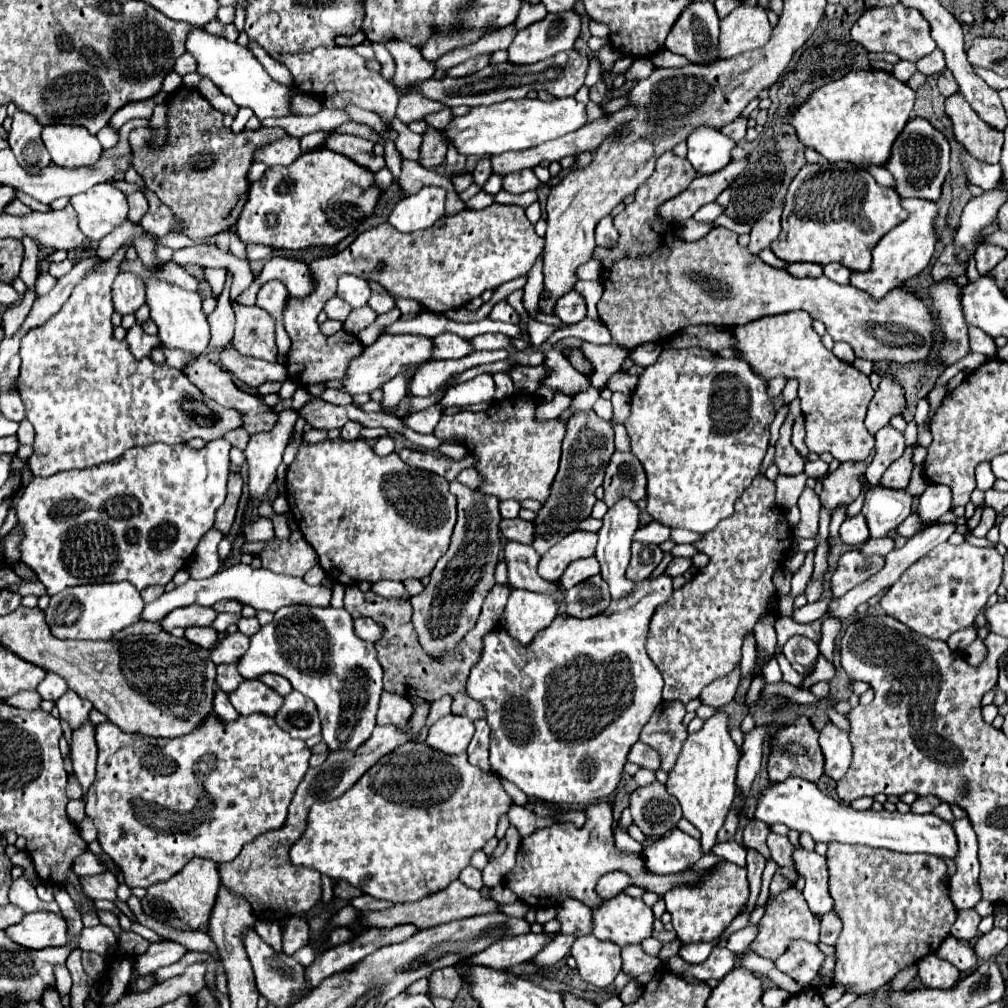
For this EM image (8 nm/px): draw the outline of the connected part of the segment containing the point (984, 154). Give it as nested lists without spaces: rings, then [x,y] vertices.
[[[961,93],[951,95],[945,101],[947,101],[945,115],[951,121],[955,139],[963,143],[965,149],[975,159],[987,163],[999,163],[1003,133],[985,125],[985,121],[979,119],[979,115],[971,109],[971,105],[967,105],[967,99]]]

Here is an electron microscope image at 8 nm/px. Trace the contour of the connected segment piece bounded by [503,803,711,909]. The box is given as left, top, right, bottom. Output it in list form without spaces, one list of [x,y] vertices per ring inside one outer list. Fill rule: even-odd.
[[[595,803],[595,805],[589,805],[587,807],[587,821],[585,821],[585,825],[583,827],[575,827],[573,823],[555,823],[553,827],[549,827],[549,829],[541,829],[541,831],[537,831],[537,833],[533,833],[531,837],[527,837],[523,843],[521,843],[521,847],[519,847],[519,853],[517,853],[517,863],[515,863],[515,867],[505,875],[505,879],[503,879],[503,883],[511,889],[511,891],[515,891],[517,893],[517,897],[519,897],[519,901],[523,901],[523,903],[527,903],[527,905],[531,905],[531,907],[557,907],[557,905],[561,905],[565,899],[577,899],[577,901],[581,901],[581,903],[585,903],[587,907],[591,907],[591,909],[597,909],[599,905],[603,905],[603,899],[595,893],[595,885],[597,885],[597,881],[605,875],[605,873],[611,873],[611,871],[623,871],[623,873],[627,873],[629,877],[631,877],[631,881],[633,881],[633,885],[637,885],[637,887],[641,887],[643,891],[651,891],[651,893],[657,893],[659,897],[663,897],[663,893],[667,893],[669,889],[675,889],[675,887],[679,887],[679,885],[699,885],[699,881],[705,877],[705,873],[709,873],[711,869],[707,869],[707,871],[683,871],[683,873],[675,873],[675,875],[663,875],[663,877],[657,877],[655,873],[647,873],[647,869],[645,869],[645,865],[643,865],[643,855],[637,855],[637,853],[623,853],[623,851],[619,851],[617,849],[617,845],[615,845],[615,839],[613,839],[613,811],[611,811],[611,807],[609,807],[609,803]]]

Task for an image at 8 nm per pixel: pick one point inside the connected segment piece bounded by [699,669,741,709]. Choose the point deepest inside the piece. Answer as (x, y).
(719, 693)

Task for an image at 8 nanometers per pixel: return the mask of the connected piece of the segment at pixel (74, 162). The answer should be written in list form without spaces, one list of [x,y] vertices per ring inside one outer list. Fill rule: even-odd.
[[[79,125],[43,127],[41,139],[59,167],[85,167],[99,161],[103,147],[95,135]]]

